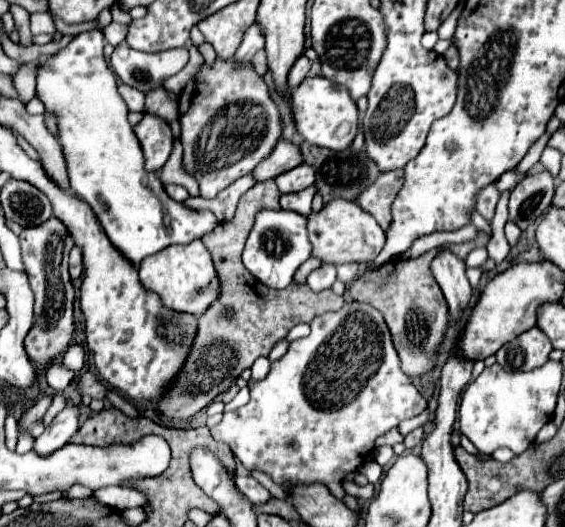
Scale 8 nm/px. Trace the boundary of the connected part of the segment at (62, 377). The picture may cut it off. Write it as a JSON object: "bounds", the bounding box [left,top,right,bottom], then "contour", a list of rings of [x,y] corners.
{"bounds":[45,362,75,392],"contour":[[[53,362],[49,370],[45,370],[47,384],[53,388],[53,392],[61,392],[69,386],[69,382],[75,378],[75,372],[61,366],[61,362]]]}

